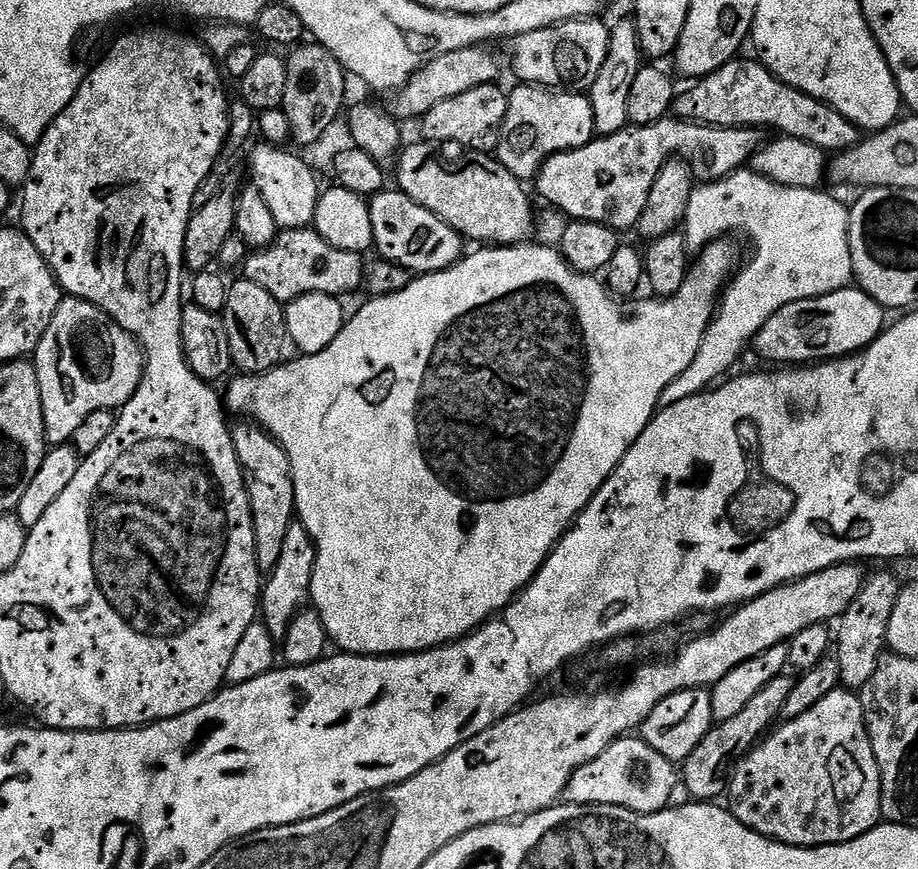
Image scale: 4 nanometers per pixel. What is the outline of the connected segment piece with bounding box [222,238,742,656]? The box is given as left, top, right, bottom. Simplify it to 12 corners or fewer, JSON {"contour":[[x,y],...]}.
{"contour":[[484,246],[229,379],[353,656],[520,595],[742,256]]}

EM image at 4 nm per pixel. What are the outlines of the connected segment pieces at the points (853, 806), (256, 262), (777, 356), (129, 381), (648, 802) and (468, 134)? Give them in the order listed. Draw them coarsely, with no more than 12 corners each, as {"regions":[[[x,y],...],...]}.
{"regions":[[[841,686],[733,767],[726,807],[792,848],[881,823],[859,695]],[[315,227],[281,231],[253,251],[243,279],[279,304],[306,294],[347,297],[365,257]],[[849,286],[782,306],[756,336],[780,366],[863,353],[886,310]],[[61,299],[34,363],[45,441],[123,408],[144,349],[101,308]],[[621,738],[570,778],[569,804],[662,812],[678,768]],[[499,83],[438,102],[423,139],[495,153],[508,109]]]}

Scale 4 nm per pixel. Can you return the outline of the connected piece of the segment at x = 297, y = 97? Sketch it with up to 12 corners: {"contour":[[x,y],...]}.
{"contour":[[320,44],[286,56],[291,143],[308,148],[345,111],[344,68]]}

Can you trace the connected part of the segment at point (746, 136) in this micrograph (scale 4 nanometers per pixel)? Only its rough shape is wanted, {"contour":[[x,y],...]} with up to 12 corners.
{"contour":[[679,118],[551,156],[534,187],[569,221],[632,230],[673,158],[741,171],[756,126]]}

